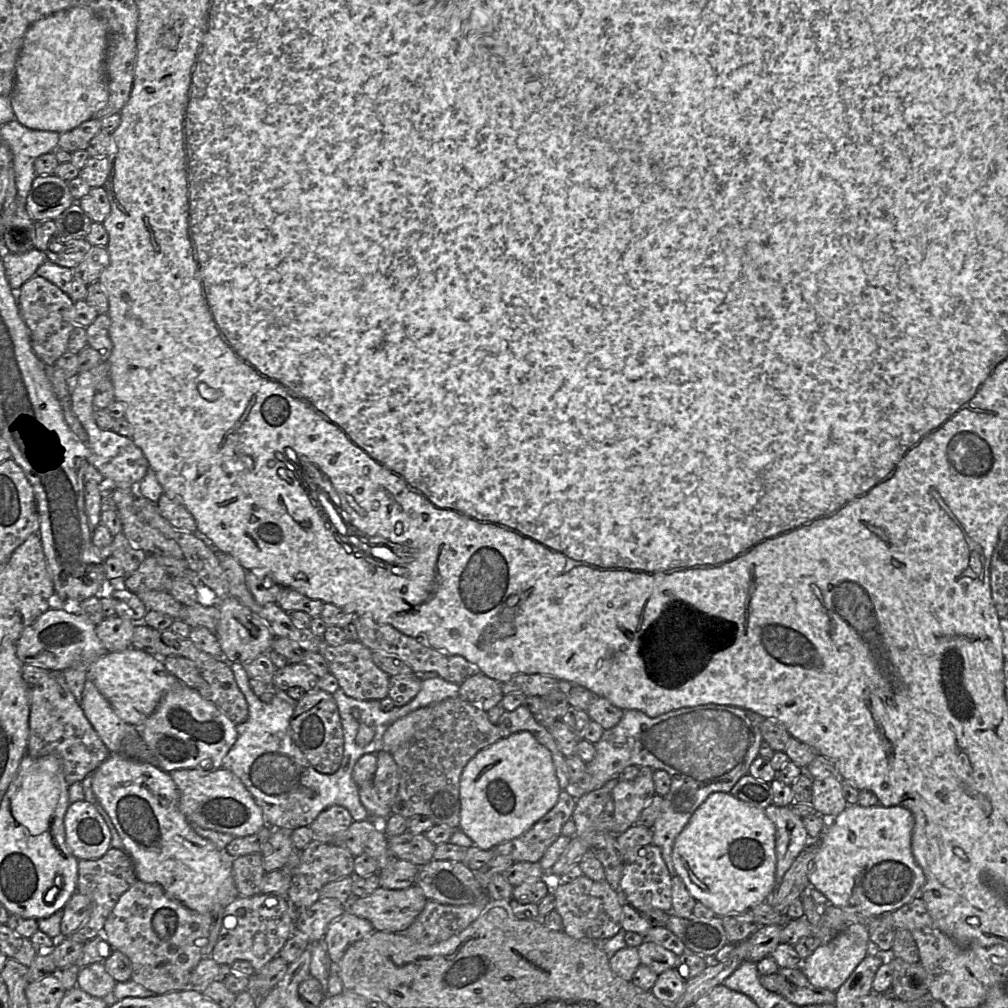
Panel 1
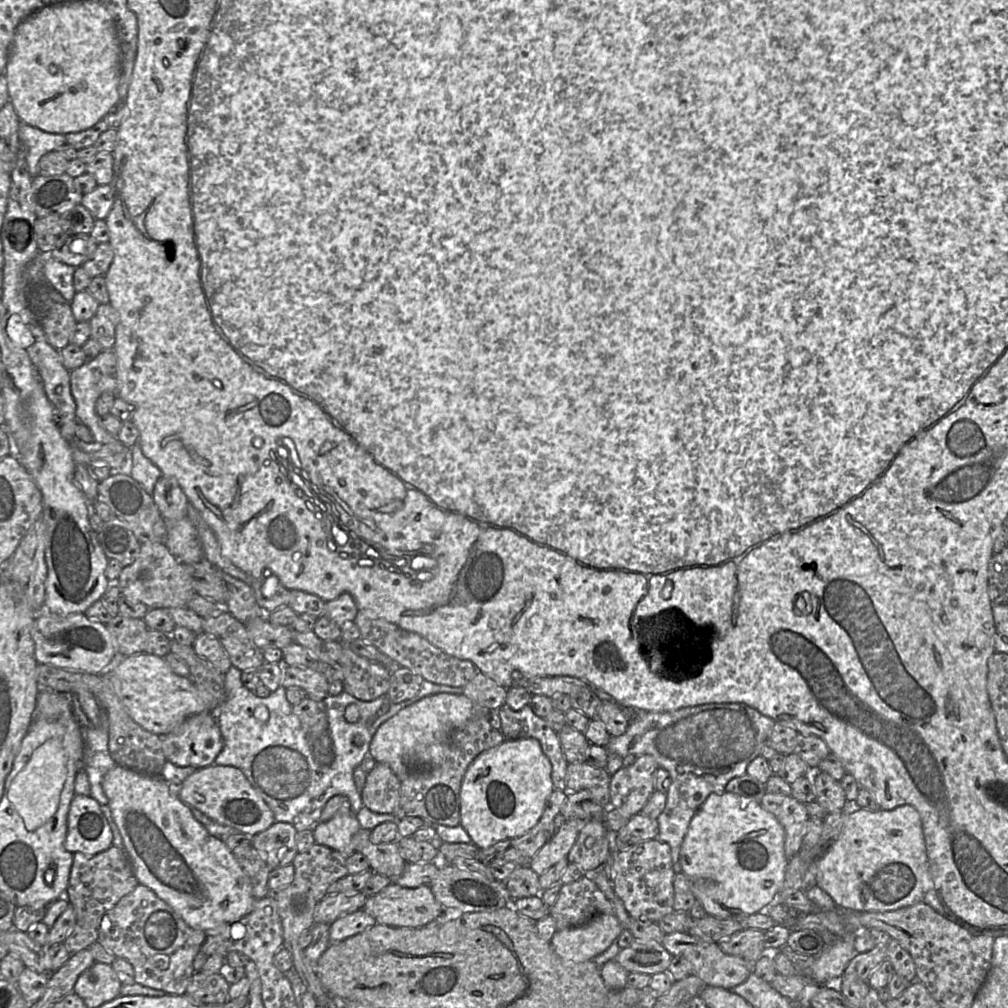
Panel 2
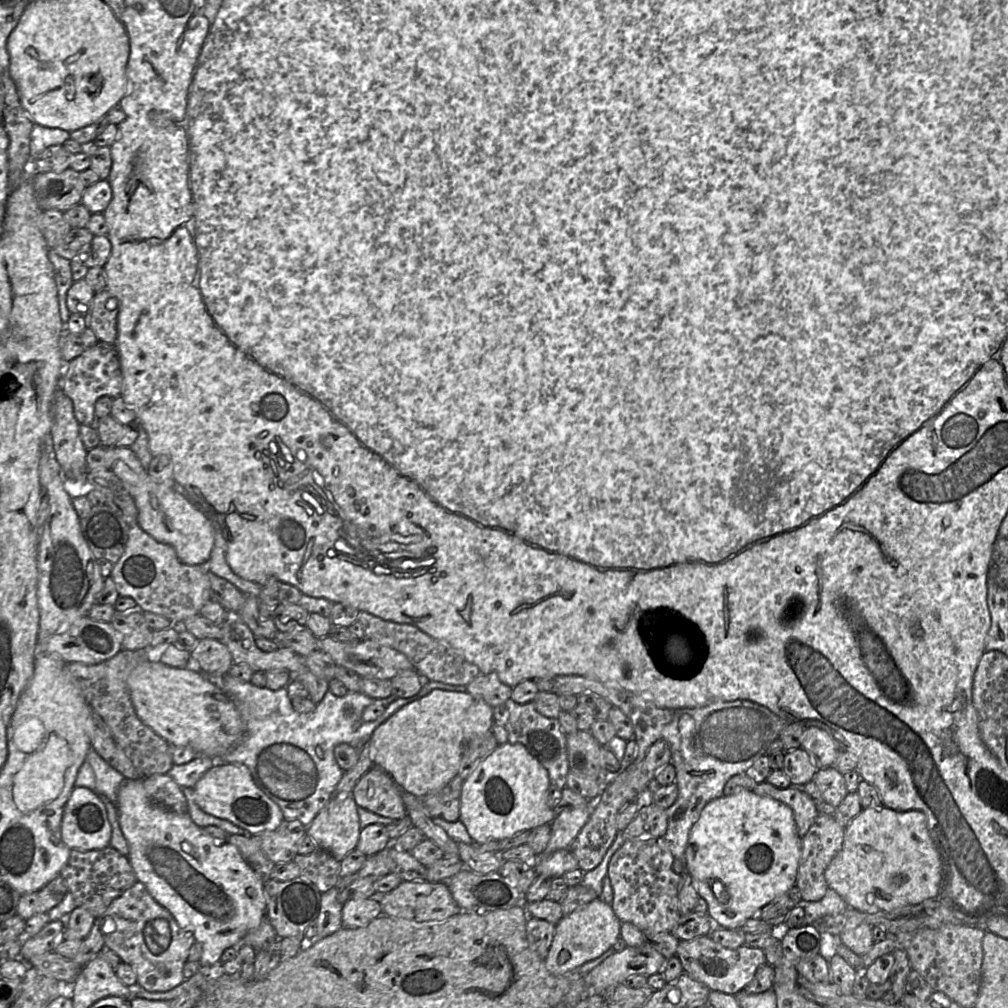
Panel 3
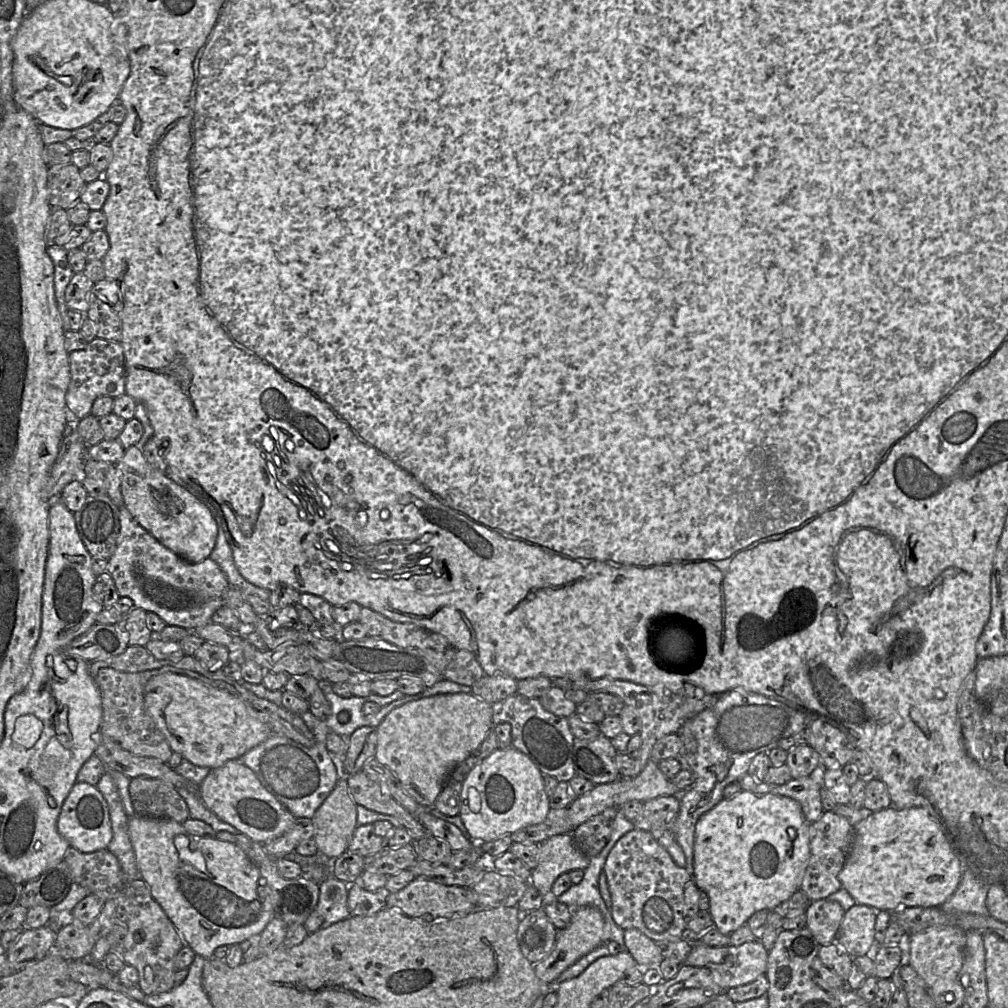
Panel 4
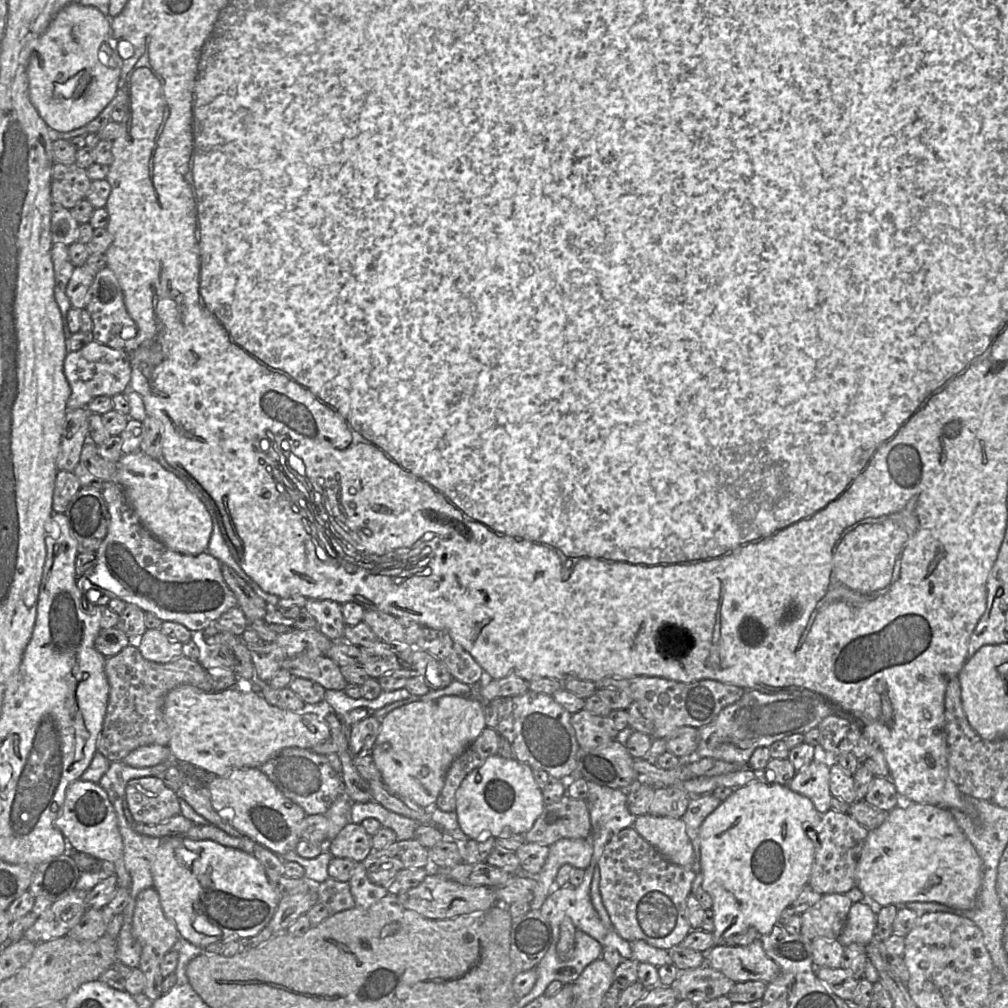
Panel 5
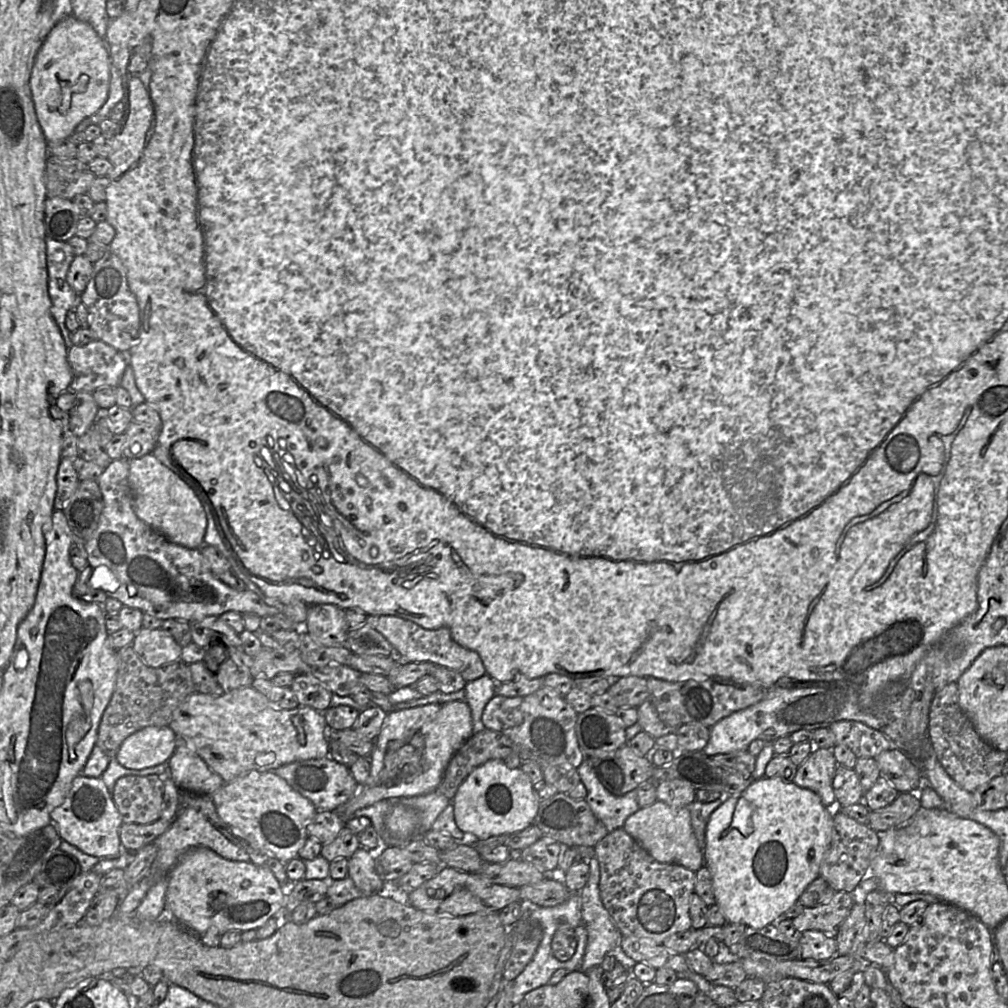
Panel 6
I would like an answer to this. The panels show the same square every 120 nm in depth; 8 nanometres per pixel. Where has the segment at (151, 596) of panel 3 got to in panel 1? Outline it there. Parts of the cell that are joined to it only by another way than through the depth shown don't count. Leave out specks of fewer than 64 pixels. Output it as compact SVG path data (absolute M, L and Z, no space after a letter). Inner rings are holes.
M148 554L139 568L124 578L124 586L133 593L143 591L169 591L171 577L157 562L155 555Z

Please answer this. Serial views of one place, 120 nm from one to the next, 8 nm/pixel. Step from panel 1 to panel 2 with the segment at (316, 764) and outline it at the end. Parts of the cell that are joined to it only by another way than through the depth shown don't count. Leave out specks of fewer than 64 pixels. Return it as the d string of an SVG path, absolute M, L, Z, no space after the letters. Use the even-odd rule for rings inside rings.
M306 697L293 705L293 712L307 733L315 760L321 765L330 765L334 760L334 750L323 700Z

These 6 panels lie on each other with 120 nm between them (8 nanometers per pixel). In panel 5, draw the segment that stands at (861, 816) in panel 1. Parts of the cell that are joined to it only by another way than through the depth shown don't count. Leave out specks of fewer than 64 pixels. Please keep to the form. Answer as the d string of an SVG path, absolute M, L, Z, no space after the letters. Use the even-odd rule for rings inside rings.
M914 803L907 807L901 807L898 804L888 812L886 820L879 827L869 830L856 867L856 886L864 894L865 900L871 902L876 914L882 907L907 902L937 902L952 909L964 911L970 910L976 905L982 884L982 874L983 865L979 854L961 830L953 813L949 809L927 803Z

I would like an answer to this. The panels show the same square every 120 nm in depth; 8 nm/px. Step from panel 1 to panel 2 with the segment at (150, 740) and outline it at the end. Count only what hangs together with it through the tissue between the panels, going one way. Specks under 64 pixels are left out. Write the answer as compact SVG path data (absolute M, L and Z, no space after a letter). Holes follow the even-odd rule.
M207 711L189 716L171 733L158 736L161 737L166 760L180 767L211 766L223 747L219 725L215 717Z

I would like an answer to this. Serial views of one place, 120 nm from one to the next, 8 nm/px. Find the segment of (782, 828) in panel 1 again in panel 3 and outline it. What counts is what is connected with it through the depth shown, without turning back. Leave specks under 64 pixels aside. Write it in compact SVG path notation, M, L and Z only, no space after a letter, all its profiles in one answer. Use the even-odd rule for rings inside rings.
M764 781L756 783L752 791L759 796L770 797L788 805L793 811L797 834L800 838L808 831L818 815L814 802L801 787L790 785L780 789Z

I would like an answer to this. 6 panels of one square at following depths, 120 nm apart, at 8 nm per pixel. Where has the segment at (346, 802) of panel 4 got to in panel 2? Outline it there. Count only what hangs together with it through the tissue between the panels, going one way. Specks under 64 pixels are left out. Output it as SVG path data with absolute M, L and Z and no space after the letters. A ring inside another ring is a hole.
M349 812L336 814L326 822L317 823L312 832L316 844L327 846L344 857L349 857L354 852L352 837L360 828L357 815Z

